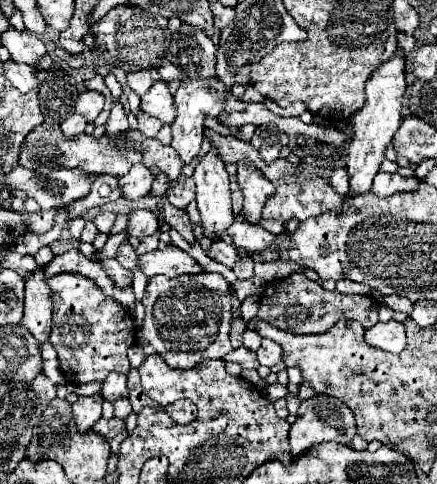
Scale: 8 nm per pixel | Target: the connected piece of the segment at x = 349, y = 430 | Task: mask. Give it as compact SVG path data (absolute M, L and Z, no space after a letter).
M315 395L315 397L301 403L297 419L291 425L291 431L289 431L291 455L299 457L311 445L317 445L317 443L323 443L323 441L337 441L337 443L341 441L343 445L349 445L355 433L357 433L355 415L343 401L329 397L329 395Z

